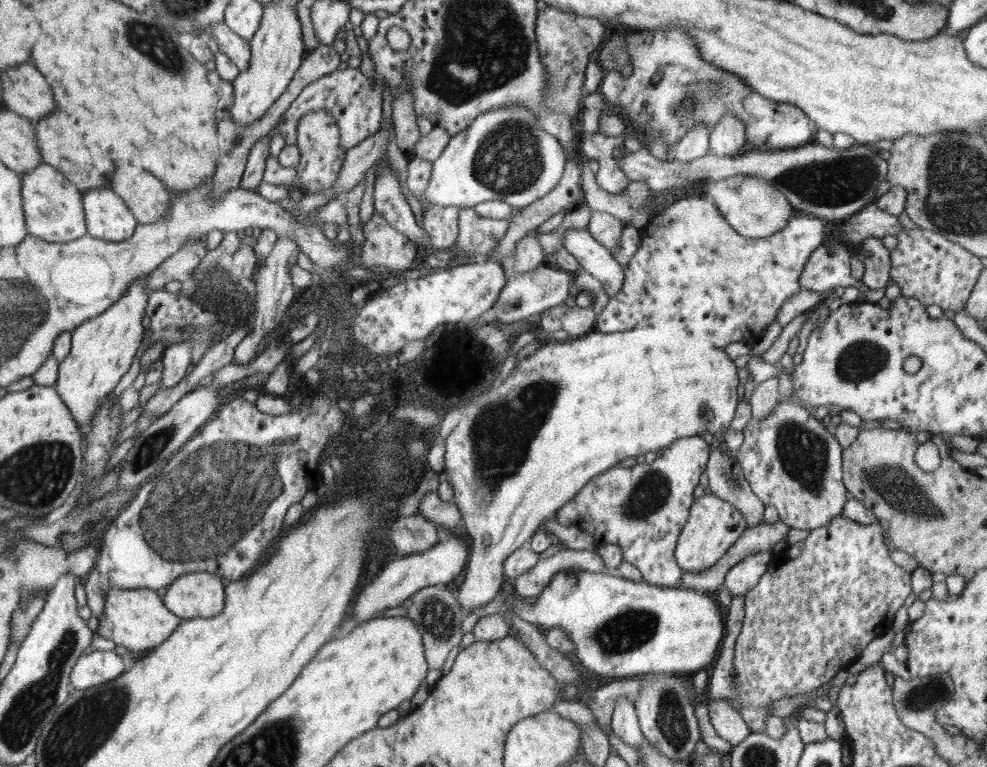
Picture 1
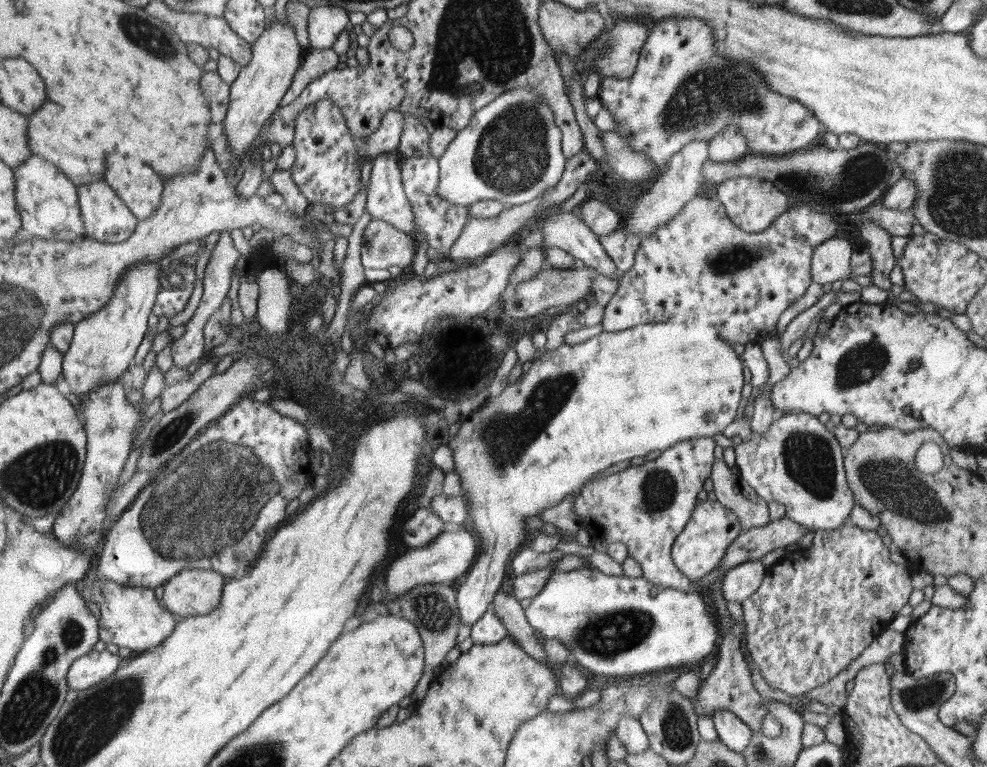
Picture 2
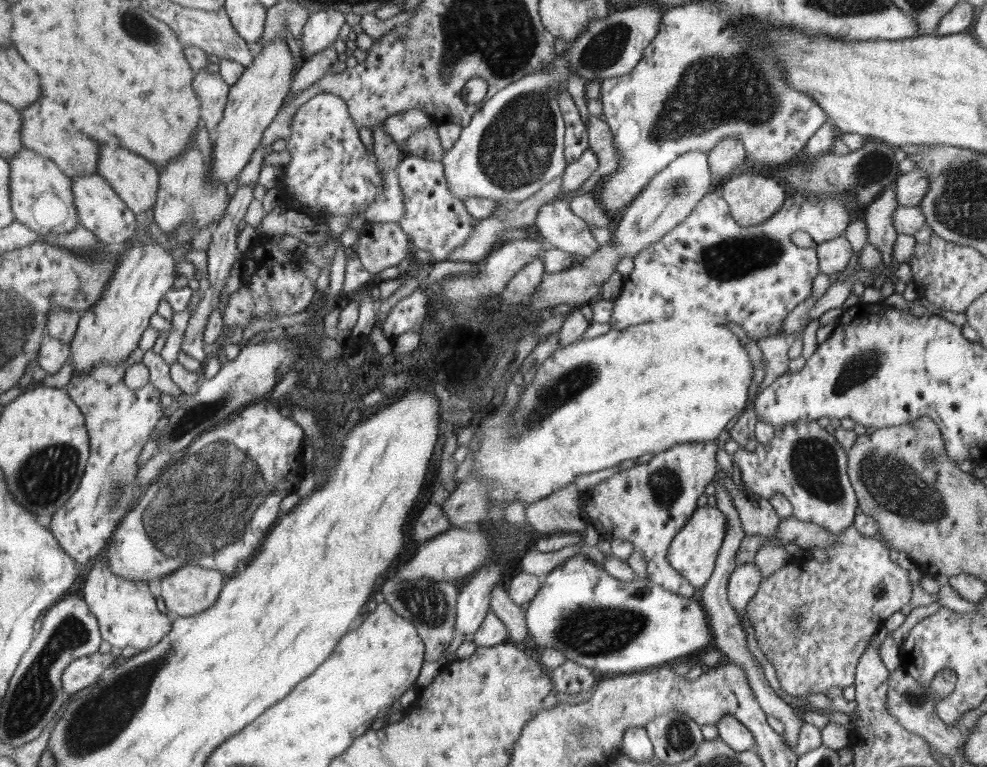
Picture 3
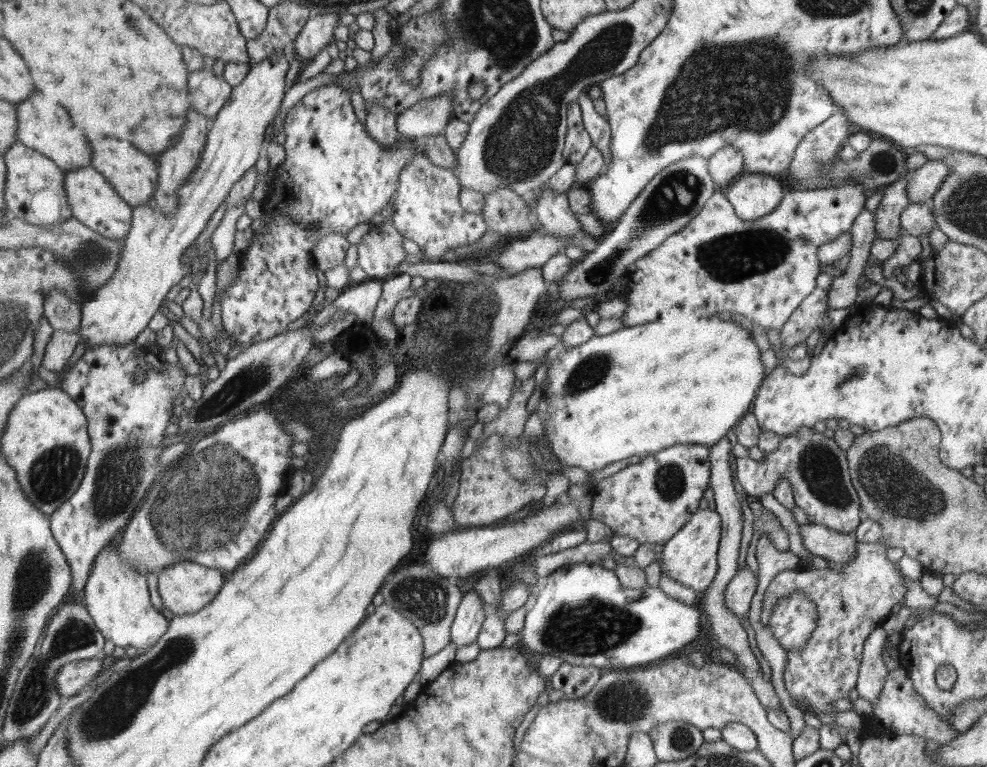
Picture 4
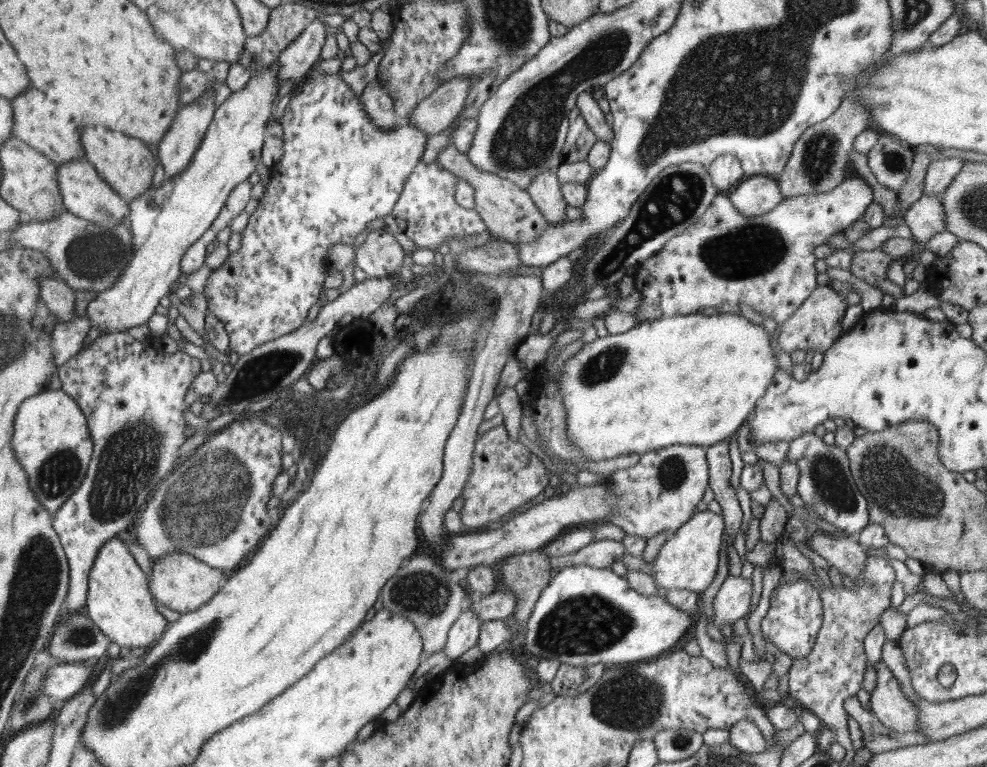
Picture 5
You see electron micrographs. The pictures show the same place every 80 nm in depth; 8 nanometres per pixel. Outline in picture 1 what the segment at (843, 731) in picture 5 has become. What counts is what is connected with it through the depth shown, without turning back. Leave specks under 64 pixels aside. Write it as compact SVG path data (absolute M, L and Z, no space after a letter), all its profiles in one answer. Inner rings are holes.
M840 516L828 525L810 530L801 543L773 553L767 572L744 597L745 615L733 649L736 708L751 733L762 733L766 728L770 715L763 706L827 684L838 671L854 664L871 640L891 630L894 614L912 593L912 573L892 561L892 548L884 543L884 538L880 524L862 525Z

